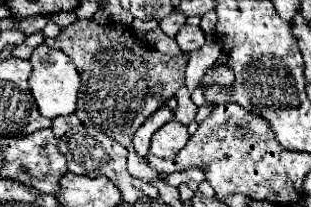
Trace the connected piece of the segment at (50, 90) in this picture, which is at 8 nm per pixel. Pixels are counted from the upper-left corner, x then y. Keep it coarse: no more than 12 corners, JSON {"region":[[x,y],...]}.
{"region":[[34,49],[30,91],[40,115],[76,111],[80,75],[70,57]]}

